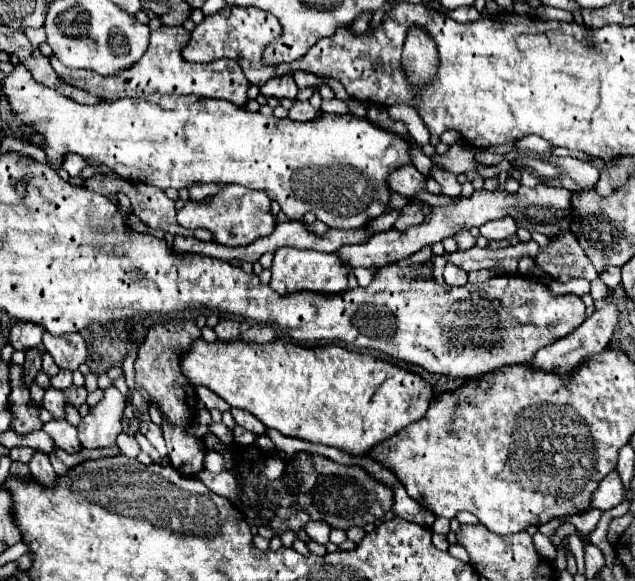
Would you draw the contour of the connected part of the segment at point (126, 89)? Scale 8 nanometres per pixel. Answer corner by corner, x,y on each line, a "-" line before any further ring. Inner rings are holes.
161,26
159,30
151,32
151,40
149,40
149,48
143,54
143,58
139,62
135,62
131,68
125,68
113,76
101,76
93,70
75,70
75,68
67,68
63,66
55,56
51,56
51,66
53,70
59,74
59,78
67,84
73,84
93,96
99,96
103,100
119,100
119,98
133,98
133,96
141,96
141,94
195,94
195,96
203,96
203,98
225,98
231,100
237,106
245,106
247,102
247,78
243,74
243,70
239,68
239,64
231,58
221,58
209,64
193,64
187,62
181,56
181,50
185,48
185,34
187,32
183,26

